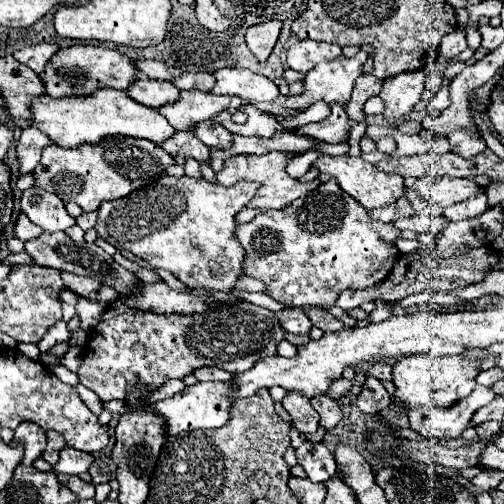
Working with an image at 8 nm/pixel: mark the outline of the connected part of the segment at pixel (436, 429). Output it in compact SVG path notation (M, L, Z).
M476 386L472 394L446 408L412 408L408 412L410 428L430 440L452 440L458 438L468 426L472 414L492 402L498 394L488 386Z

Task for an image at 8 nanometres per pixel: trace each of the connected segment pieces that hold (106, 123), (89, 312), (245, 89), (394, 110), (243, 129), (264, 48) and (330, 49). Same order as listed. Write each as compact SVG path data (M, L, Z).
M104 88L92 96L80 98L64 98L56 100L52 96L40 96L40 100L32 102L32 126L40 128L48 134L58 146L62 148L78 148L82 144L100 144L100 140L108 136L130 136L130 138L144 138L154 144L164 144L170 140L178 130L168 124L168 120L156 110L132 100L124 90Z
M64 290L60 296L66 296L62 300L68 302L68 304L72 304L76 308L76 314L80 318L80 328L84 332L92 332L92 328L96 328L96 324L100 322L100 316L102 316L104 308L98 302L84 300L82 296L78 296L78 294L70 292L70 290Z
M222 68L214 72L216 86L212 92L238 96L244 102L268 102L278 98L278 86L262 74L254 74L246 68Z
M414 70L384 80L384 88L380 92L380 98L384 102L382 116L390 126L402 128L408 124L408 116L412 114L416 102L422 98L424 78L424 70Z
M244 104L242 106L242 112L248 116L246 124L236 124L232 122L232 116L230 112L220 112L214 122L218 122L220 126L224 126L226 130L230 130L232 134L242 134L242 136L260 136L260 138L272 138L276 132L274 130L284 130L286 128L276 120L274 114L270 112L264 112L252 104Z
M270 20L270 22L262 22L248 28L246 44L252 50L252 54L258 58L258 62L266 62L274 44L278 42L280 30L282 30L280 20Z
M300 40L296 46L288 50L288 66L300 72L308 72L310 68L336 60L342 54L342 48L336 44L316 42L316 40Z

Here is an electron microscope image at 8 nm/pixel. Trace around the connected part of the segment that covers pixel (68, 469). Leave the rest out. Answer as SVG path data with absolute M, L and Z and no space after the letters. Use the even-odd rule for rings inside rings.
M64 448L64 452L60 452L58 464L54 466L54 472L56 474L86 474L92 462L94 462L94 456L88 452Z

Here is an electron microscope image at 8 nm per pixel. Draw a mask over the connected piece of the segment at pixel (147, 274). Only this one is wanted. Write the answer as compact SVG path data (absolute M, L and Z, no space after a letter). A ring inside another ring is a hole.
M118 252L114 254L114 260L116 260L116 262L120 262L120 266L128 268L130 272L134 272L134 274L136 274L136 276L138 276L142 282L146 282L146 284L154 284L156 280L158 280L158 282L162 280L162 278L160 278L160 276L158 276L154 270L148 270L148 268L140 268L136 262L130 262L130 260L126 260L126 258L124 258L122 254L118 254Z

